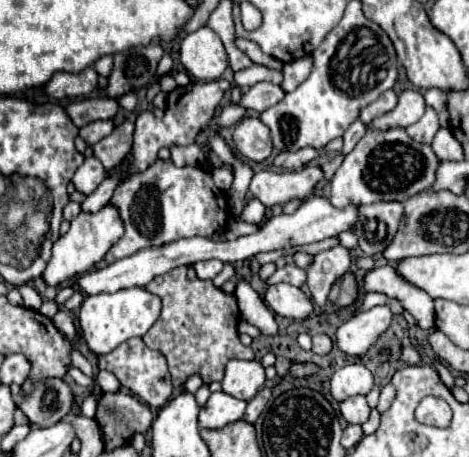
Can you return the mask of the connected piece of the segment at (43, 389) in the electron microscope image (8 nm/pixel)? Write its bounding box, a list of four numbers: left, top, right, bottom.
[19,378,71,428]

